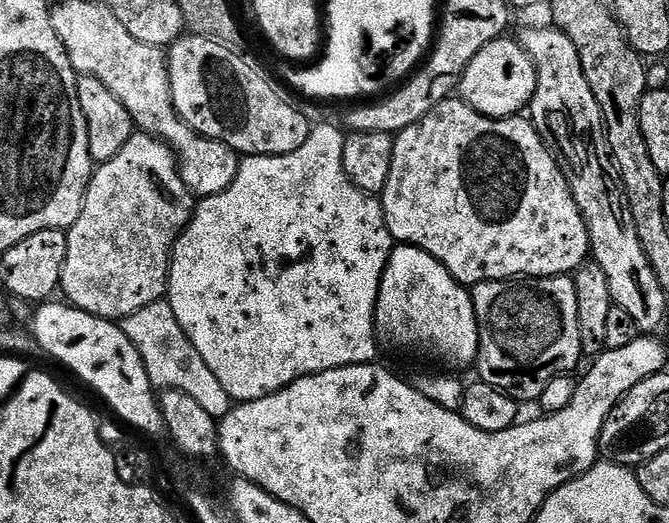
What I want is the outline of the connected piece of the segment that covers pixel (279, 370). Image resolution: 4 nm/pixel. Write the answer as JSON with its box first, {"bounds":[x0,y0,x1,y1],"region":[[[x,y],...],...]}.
{"bounds":[166,124,394,401],"region":[[[320,124],[311,129],[308,137],[298,150],[281,156],[244,156],[239,161],[236,176],[224,190],[199,201],[192,221],[184,228],[184,233],[172,248],[172,265],[166,278],[166,304],[171,308],[176,325],[184,331],[185,338],[206,362],[210,374],[217,379],[222,390],[233,401],[266,398],[287,384],[293,384],[303,376],[313,376],[315,372],[334,370],[351,364],[367,364],[375,361],[378,333],[374,327],[376,315],[376,293],[380,287],[380,274],[384,271],[386,257],[394,241],[387,231],[382,230],[379,219],[372,217],[369,197],[350,182],[341,164],[345,133],[339,132],[332,124]]]}

